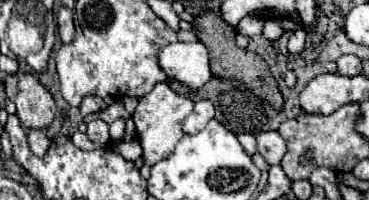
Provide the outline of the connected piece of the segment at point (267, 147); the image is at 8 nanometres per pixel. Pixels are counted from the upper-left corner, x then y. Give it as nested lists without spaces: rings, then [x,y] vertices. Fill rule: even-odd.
[[[265,131],[257,135],[257,151],[263,155],[263,159],[269,165],[275,165],[285,155],[285,141],[277,131]]]

